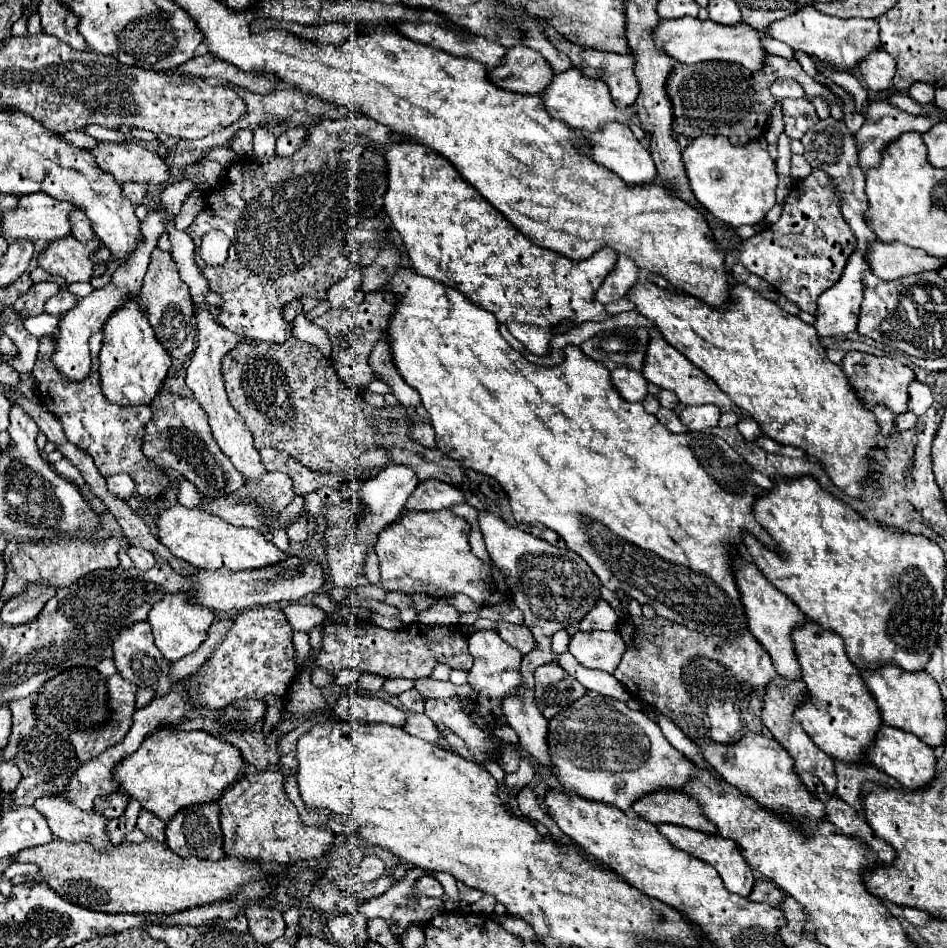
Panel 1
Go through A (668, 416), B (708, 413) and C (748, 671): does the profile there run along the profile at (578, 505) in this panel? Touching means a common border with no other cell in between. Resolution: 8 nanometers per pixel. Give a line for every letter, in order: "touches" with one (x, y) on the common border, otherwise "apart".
A: touches (667, 427)
B: touches (699, 430)
C: touches (699, 630)

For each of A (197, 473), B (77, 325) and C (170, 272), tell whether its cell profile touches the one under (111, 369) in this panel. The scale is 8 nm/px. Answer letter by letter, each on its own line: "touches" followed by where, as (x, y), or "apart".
A: touches (155, 395)
B: touches (115, 309)
C: touches (153, 328)

